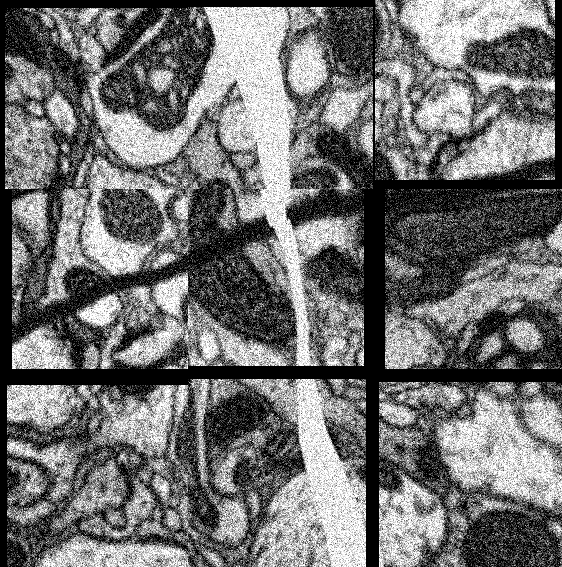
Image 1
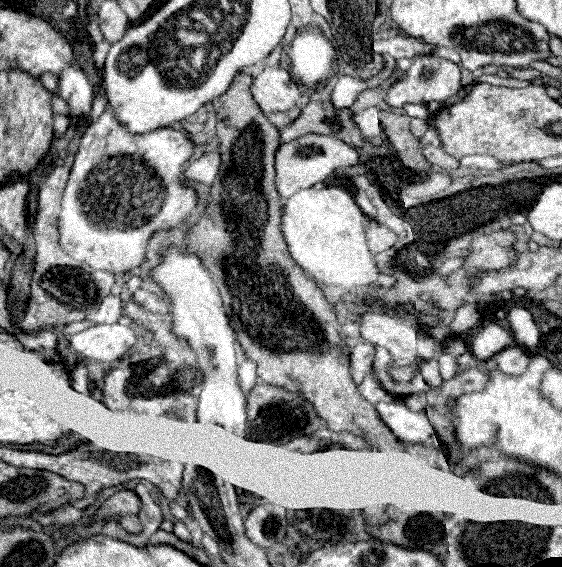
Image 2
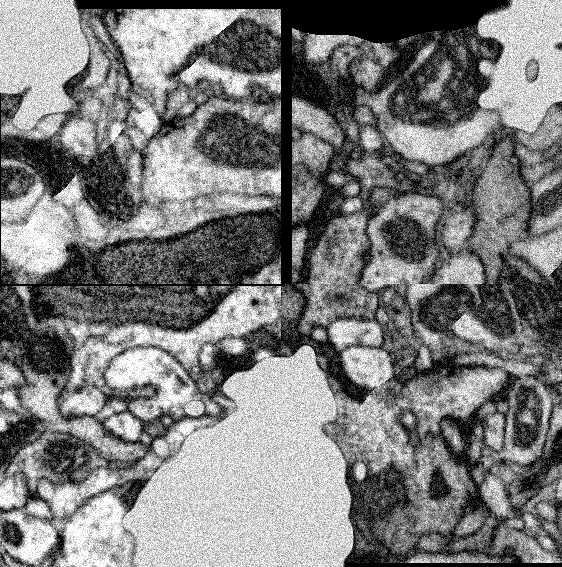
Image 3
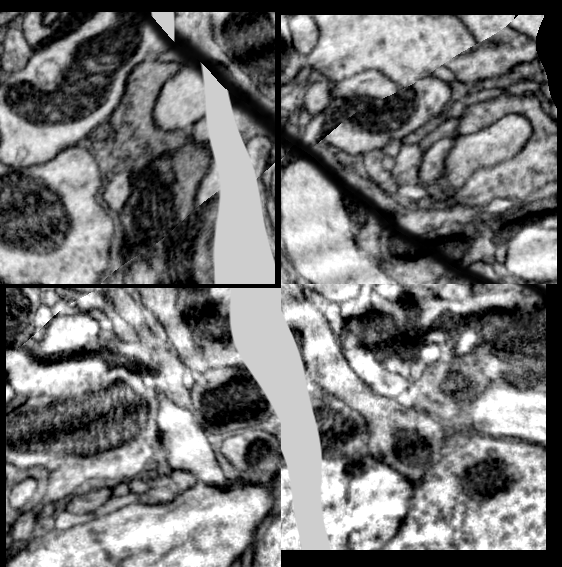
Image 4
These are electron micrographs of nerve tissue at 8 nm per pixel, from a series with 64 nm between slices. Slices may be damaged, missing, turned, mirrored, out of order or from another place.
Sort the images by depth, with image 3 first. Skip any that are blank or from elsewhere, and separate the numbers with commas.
3, 1, 2, 4

